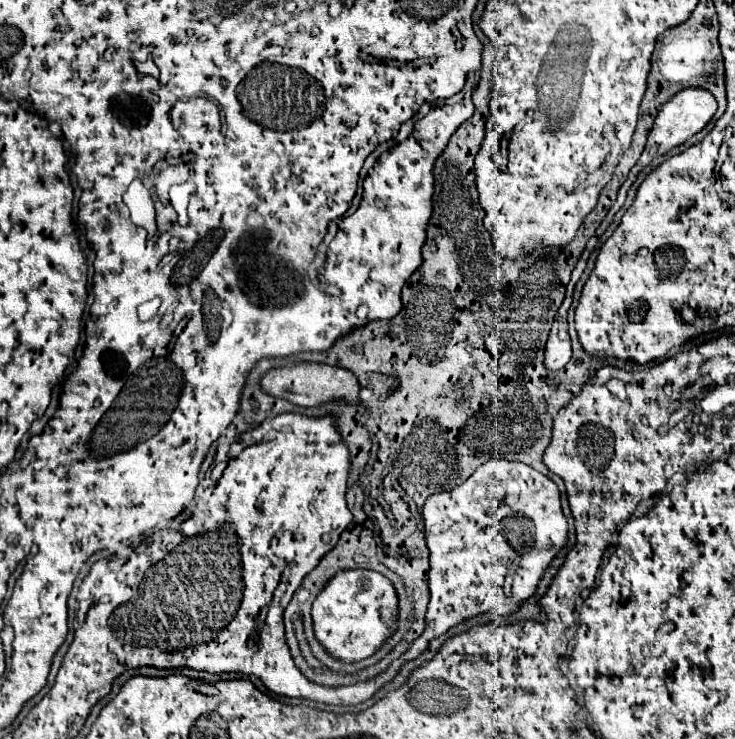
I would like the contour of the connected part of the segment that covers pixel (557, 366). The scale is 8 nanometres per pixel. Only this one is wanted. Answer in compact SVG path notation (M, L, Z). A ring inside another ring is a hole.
M545 346L547 370L561 370L571 358L571 346Z

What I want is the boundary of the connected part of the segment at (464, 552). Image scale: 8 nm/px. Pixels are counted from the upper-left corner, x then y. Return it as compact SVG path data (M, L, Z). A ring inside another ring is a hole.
M489 460L479 466L473 476L451 492L433 494L427 498L425 508L425 538L431 550L431 572L429 572L429 590L431 602L427 610L427 626L419 642L415 642L407 654L423 654L429 642L437 636L443 636L453 626L465 622L467 618L493 612L499 616L509 616L519 610L519 606L531 598L537 590L537 584L559 550L567 544L569 526L567 518L561 512L559 488L545 474L537 472L531 466L521 462L507 460ZM511 572L513 586L511 596L503 590L503 580Z

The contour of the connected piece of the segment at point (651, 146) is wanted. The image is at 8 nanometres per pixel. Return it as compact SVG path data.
M687 88L687 90L681 90L679 94L675 94L675 96L661 108L661 112L657 114L655 124L653 124L653 128L651 128L651 132L649 132L649 138L647 138L645 152L643 152L643 156L639 158L639 162L635 164L635 168L631 170L631 176L629 176L629 180L623 184L623 190L621 190L621 192L625 192L625 190L633 184L633 180L637 178L637 174L639 174L645 166L649 166L655 158L667 154L671 148L675 148L675 146L687 142L691 136L695 136L697 132L701 132L701 130L709 124L709 120L713 118L715 110L717 110L717 100L713 98L711 92L707 92L707 90L703 90L703 88Z

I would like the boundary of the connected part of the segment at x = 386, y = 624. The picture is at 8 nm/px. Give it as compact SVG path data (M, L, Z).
M345 570L335 574L313 602L313 630L329 656L353 664L373 656L397 630L399 598L393 582L373 570Z

